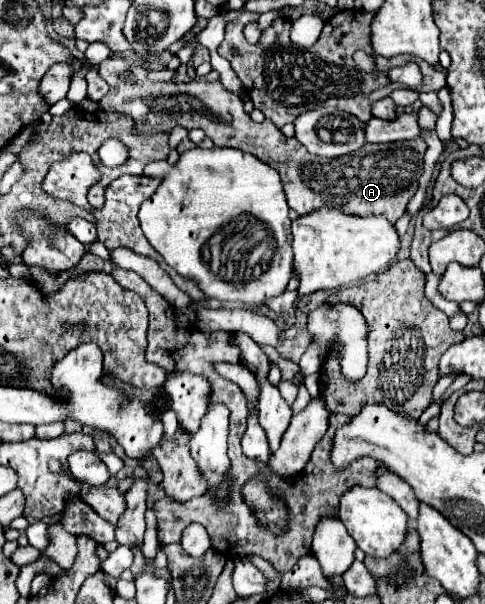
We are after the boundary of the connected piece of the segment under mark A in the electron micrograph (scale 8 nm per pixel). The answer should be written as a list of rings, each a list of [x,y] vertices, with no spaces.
[[[109,57],[109,59],[105,59],[101,65],[99,65],[99,75],[111,85],[111,87],[115,87],[115,111],[117,113],[125,113],[125,115],[131,115],[131,117],[135,117],[137,121],[139,121],[139,127],[141,127],[141,131],[145,131],[145,133],[155,133],[155,131],[171,131],[171,127],[175,127],[175,123],[179,123],[181,127],[185,127],[185,129],[193,129],[193,127],[199,127],[199,129],[203,129],[205,131],[205,135],[217,145],[217,147],[233,147],[233,149],[241,149],[241,151],[245,151],[245,153],[251,153],[251,155],[255,155],[257,159],[261,159],[263,163],[267,163],[267,165],[273,165],[275,169],[277,169],[277,173],[281,175],[281,181],[283,181],[283,187],[285,187],[285,195],[287,195],[287,203],[289,203],[289,207],[291,209],[295,209],[297,211],[297,215],[305,215],[305,213],[311,213],[311,211],[315,211],[315,209],[319,209],[319,207],[329,207],[329,205],[335,205],[335,207],[339,207],[339,209],[345,209],[345,213],[355,213],[355,215],[367,215],[367,213],[381,213],[381,215],[385,215],[391,223],[395,223],[403,213],[405,213],[405,209],[407,209],[407,203],[411,201],[411,197],[415,195],[415,191],[417,191],[417,179],[419,179],[419,175],[423,173],[423,155],[425,155],[425,149],[427,149],[427,145],[425,145],[425,141],[421,139],[421,137],[415,137],[415,139],[411,139],[411,141],[397,141],[397,143],[387,143],[387,145],[373,145],[373,143],[367,143],[365,145],[365,149],[361,149],[359,153],[365,153],[365,159],[363,157],[359,157],[359,159],[355,159],[355,155],[343,155],[343,157],[337,157],[337,159],[325,159],[325,157],[315,157],[315,155],[309,155],[307,153],[307,149],[297,141],[297,139],[287,139],[279,129],[277,129],[277,125],[273,125],[273,121],[269,121],[269,119],[265,119],[263,123],[255,123],[245,111],[243,111],[243,101],[241,101],[241,97],[237,97],[235,93],[231,93],[231,91],[227,91],[219,81],[217,83],[207,83],[207,81],[191,81],[191,83],[159,83],[159,81],[155,81],[155,83],[151,83],[151,81],[147,81],[145,79],[145,75],[147,75],[147,69],[145,67],[141,67],[141,65],[133,65],[133,63],[127,63],[125,59],[119,59],[119,57]]]

